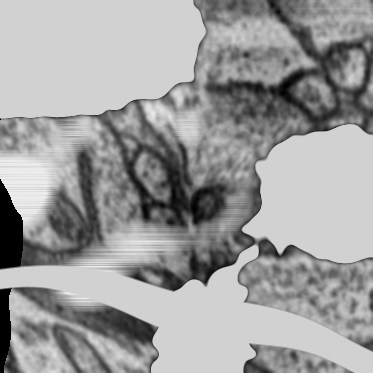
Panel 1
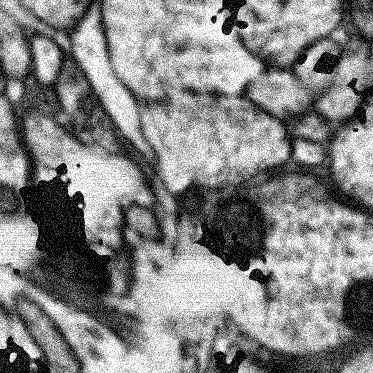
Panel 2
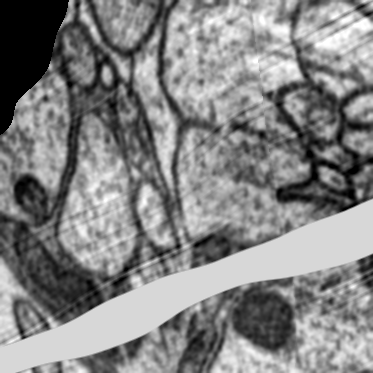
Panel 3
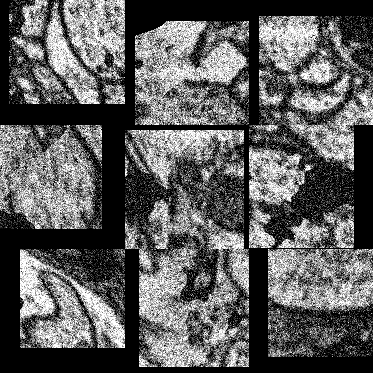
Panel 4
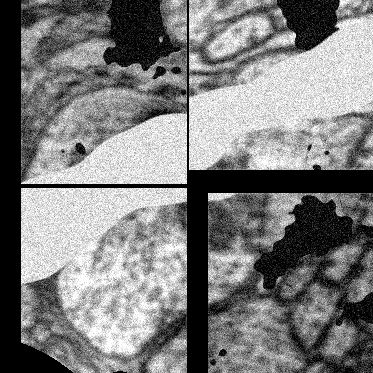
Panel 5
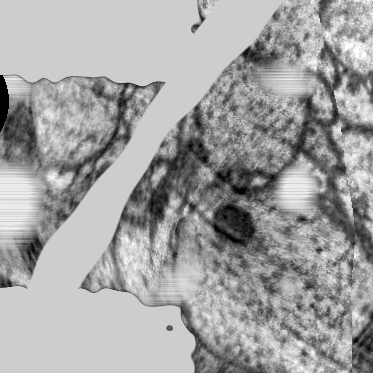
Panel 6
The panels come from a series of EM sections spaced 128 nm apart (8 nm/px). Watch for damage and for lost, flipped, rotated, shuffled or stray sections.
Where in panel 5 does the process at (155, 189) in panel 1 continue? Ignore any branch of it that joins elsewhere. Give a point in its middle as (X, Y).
(244, 32)

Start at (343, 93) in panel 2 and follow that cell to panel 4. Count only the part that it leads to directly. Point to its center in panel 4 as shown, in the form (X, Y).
(310, 101)

